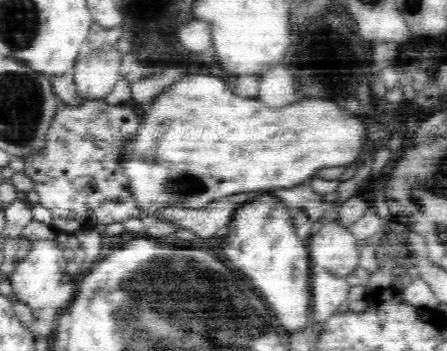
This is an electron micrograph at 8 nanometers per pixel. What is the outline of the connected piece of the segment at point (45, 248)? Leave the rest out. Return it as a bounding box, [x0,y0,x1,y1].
[8,240,76,310]

